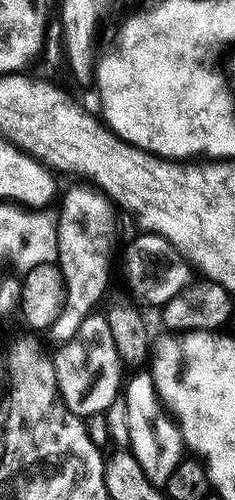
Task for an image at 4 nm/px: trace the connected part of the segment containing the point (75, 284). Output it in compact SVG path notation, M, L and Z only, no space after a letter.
M76 183L59 198L60 215L55 218L57 227L57 257L55 264L63 281L63 301L54 323L48 326L46 336L55 343L71 341L86 319L97 308L108 285L108 232L112 229L112 202L96 187Z

